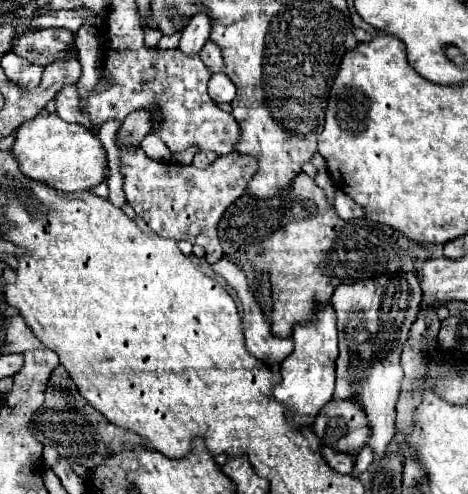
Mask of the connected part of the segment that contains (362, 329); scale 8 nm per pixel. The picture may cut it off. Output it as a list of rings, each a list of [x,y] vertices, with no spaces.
[[[395,272],[393,276],[377,276],[335,288],[331,306],[337,312],[339,330],[339,358],[337,382],[333,400],[355,400],[363,406],[371,440],[369,448],[375,458],[383,458],[391,438],[395,436],[395,404],[399,400],[399,386],[403,370],[399,356],[405,340],[409,338],[411,324],[421,310],[423,292],[413,272]]]

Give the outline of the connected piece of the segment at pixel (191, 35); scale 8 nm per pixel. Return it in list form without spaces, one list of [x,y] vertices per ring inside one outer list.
[[[199,12],[199,14],[191,16],[189,24],[185,26],[181,42],[179,42],[179,48],[185,54],[199,52],[203,48],[203,44],[209,40],[209,34],[211,34],[211,20],[209,20],[207,14]]]

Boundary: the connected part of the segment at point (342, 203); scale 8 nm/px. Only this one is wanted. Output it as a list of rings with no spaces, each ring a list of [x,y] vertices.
[[[337,190],[335,192],[335,210],[337,214],[343,218],[343,220],[349,220],[349,218],[361,218],[363,216],[363,208],[359,204],[355,204],[345,192]]]

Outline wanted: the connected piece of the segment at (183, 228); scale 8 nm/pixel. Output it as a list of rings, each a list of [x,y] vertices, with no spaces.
[[[121,146],[121,172],[125,176],[125,196],[137,214],[147,222],[147,226],[165,238],[187,240],[191,244],[199,244],[205,248],[205,258],[209,264],[215,264],[223,258],[217,226],[223,212],[243,194],[245,184],[253,178],[257,170],[257,162],[249,160],[249,156],[241,156],[231,152],[227,156],[219,156],[205,170],[195,168],[193,164],[177,164],[177,162],[155,162],[147,158],[147,154],[137,148],[129,150]]]

